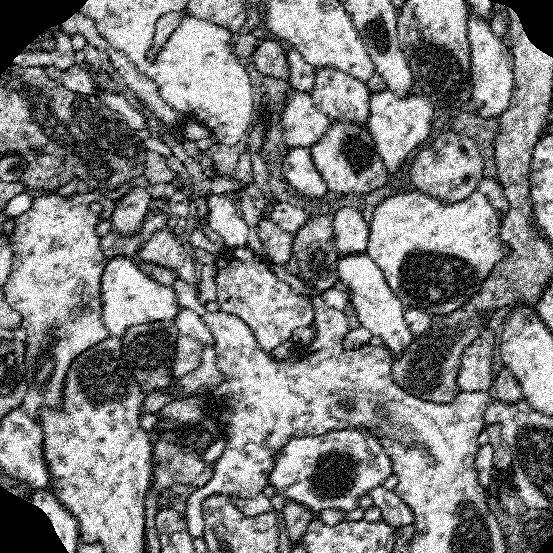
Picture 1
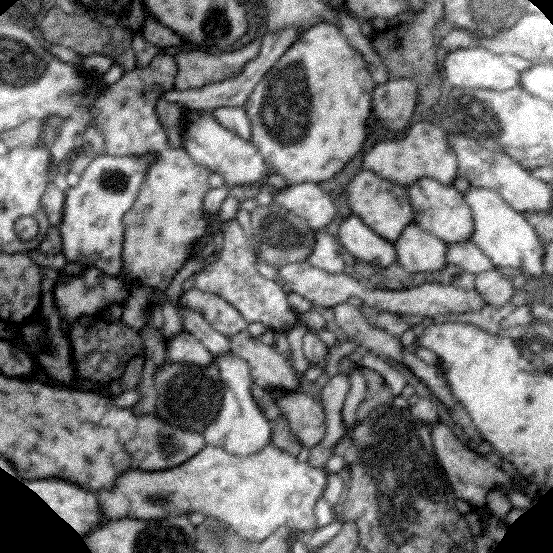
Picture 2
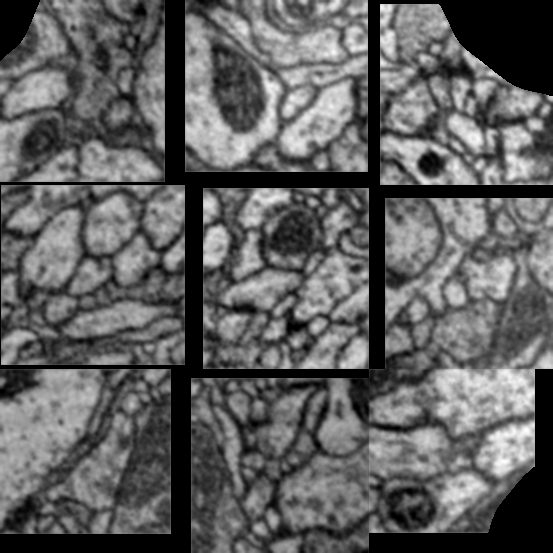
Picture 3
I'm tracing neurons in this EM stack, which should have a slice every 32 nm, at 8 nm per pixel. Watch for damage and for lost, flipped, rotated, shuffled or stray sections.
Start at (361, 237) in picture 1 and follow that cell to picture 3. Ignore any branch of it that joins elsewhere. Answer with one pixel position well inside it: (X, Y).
(261, 201)

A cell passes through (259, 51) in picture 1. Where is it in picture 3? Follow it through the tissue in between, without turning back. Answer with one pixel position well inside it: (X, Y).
(57, 310)

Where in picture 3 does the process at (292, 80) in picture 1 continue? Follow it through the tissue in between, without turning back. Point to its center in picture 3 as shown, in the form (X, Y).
(92, 273)

